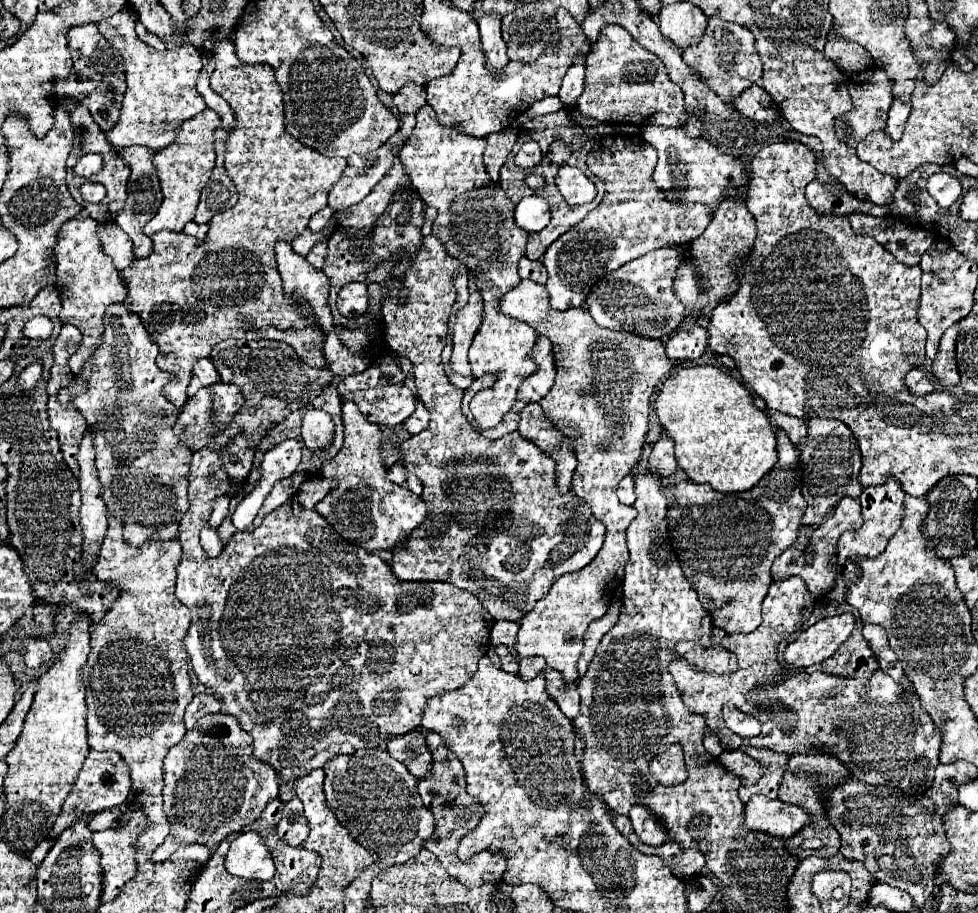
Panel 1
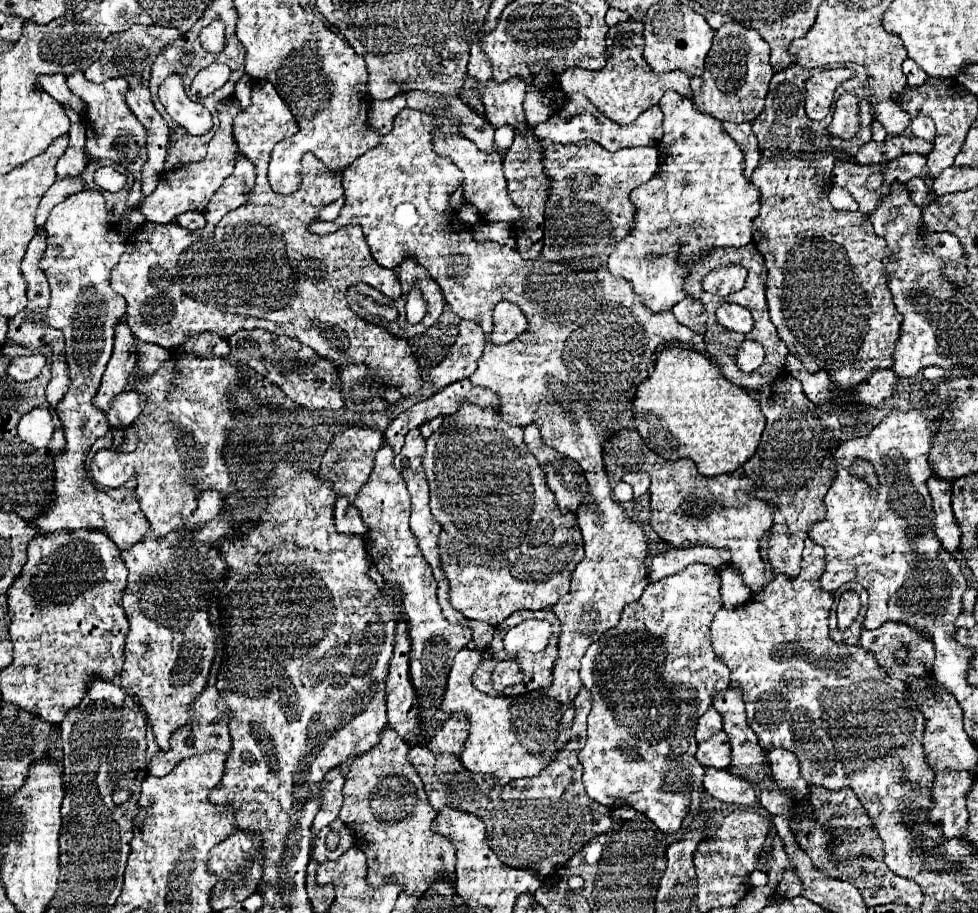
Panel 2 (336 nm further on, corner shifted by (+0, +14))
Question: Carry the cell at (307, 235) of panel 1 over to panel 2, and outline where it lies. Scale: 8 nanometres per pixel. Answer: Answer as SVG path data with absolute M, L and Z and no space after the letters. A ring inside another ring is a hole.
M410 108L400 110L394 118L392 132L388 132L376 148L358 156L358 160L354 160L354 164L350 164L342 172L346 202L342 206L340 216L332 222L314 220L314 224L310 224L310 232L328 234L330 224L340 224L340 220L344 220L344 224L358 224L364 230L370 252L380 266L396 268L404 260L404 256L414 256L418 264L422 264L438 282L450 310L460 318L470 318L478 322L486 334L492 332L493 309L498 300L506 298L518 304L524 316L528 318L528 330L518 336L518 342L508 342L506 346L494 346L488 342L476 372L470 376L470 382L476 386L490 388L502 398L500 414L508 424L528 426L530 422L536 422L540 426L542 440L550 448L582 464L588 482L588 496L586 500L582 500L576 512L576 522L582 530L586 556L572 574L570 592L550 608L560 620L560 642L558 660L554 664L554 682L550 684L550 688L540 688L538 692L490 698L472 684L472 674L484 660L482 652L462 648L454 658L448 676L448 686L440 704L444 712L468 712L470 728L466 744L460 752L462 764L472 773L490 773L498 778L500 784L506 785L515 779L538 776L542 768L554 762L558 752L566 746L566 742L570 740L570 726L574 720L574 698L582 688L578 676L580 658L586 654L588 646L600 638L602 632L614 628L620 622L624 606L628 602L636 602L648 584L648 540L644 534L644 526L632 520L624 506L612 498L614 494L610 486L610 476L604 466L602 448L604 442L610 440L610 436L614 436L614 432L630 428L634 424L632 402L638 384L642 384L650 374L648 370L654 362L654 350L672 340L692 342L694 332L678 324L672 312L650 314L640 302L640 298L634 294L630 282L620 276L608 274L606 266L600 266L594 272L576 272L562 264L550 262L544 256L538 256L536 260L524 260L516 250L508 246L490 242L476 244L470 230L456 218L454 210L450 210L448 206L448 196L460 186L464 174L454 166L454 162L434 154L430 140L436 126L440 124L430 114Z

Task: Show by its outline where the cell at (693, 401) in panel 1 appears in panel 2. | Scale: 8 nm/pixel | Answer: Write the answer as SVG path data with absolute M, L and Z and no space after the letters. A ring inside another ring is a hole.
M688 348L662 350L654 372L638 386L634 424L646 446L666 460L690 458L702 476L736 472L758 448L766 418L746 390L726 380L704 354Z

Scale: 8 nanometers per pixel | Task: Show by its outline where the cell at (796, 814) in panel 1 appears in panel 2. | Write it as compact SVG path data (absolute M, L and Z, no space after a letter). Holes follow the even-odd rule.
M706 768L704 774L704 788L710 796L720 802L736 804L736 806L756 806L758 794L748 780L742 780L728 770Z

